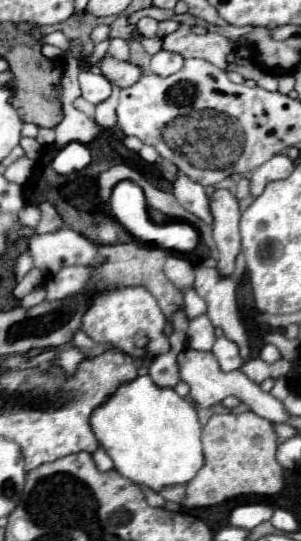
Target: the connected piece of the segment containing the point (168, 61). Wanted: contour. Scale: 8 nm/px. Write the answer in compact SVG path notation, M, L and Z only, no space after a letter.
M158 51L156 55L152 55L150 61L150 71L160 75L160 77L168 77L172 73L176 73L182 67L182 57L176 53L168 53L168 51Z

